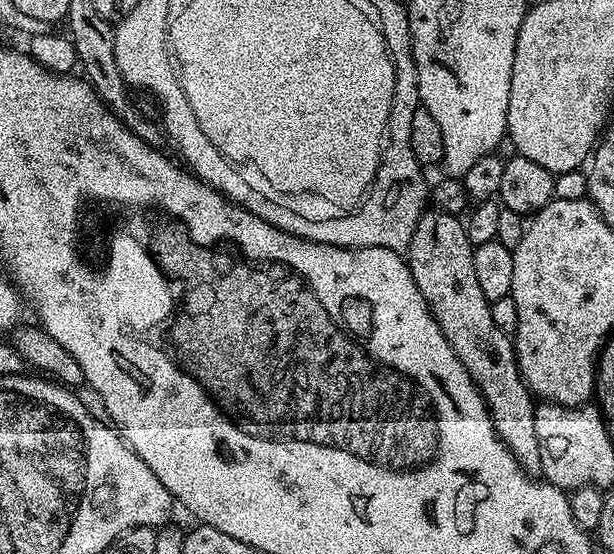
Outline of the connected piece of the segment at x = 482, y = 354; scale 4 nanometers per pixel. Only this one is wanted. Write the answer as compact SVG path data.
M427 210L405 249L405 259L411 267L413 282L417 282L417 290L421 290L429 306L431 317L445 334L449 346L453 346L461 366L465 366L472 382L479 387L479 393L495 422L497 434L524 468L535 470L539 466L535 430L537 404L519 373L512 337L497 330L497 325L493 323L491 301L481 294L477 273L473 270L474 253L464 221L456 213Z

